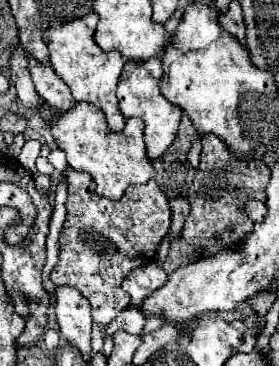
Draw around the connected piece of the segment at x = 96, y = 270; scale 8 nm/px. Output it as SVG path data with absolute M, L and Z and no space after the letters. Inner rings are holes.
M68 170L68 202L66 202L66 222L58 238L58 264L54 266L54 282L70 284L88 296L92 304L94 332L106 338L106 326L130 306L128 294L122 290L122 280L140 266L154 260L160 240L170 228L170 208L156 180L144 186L130 186L120 200L108 200L96 194L92 178L88 172ZM146 250L146 256L142 254Z

